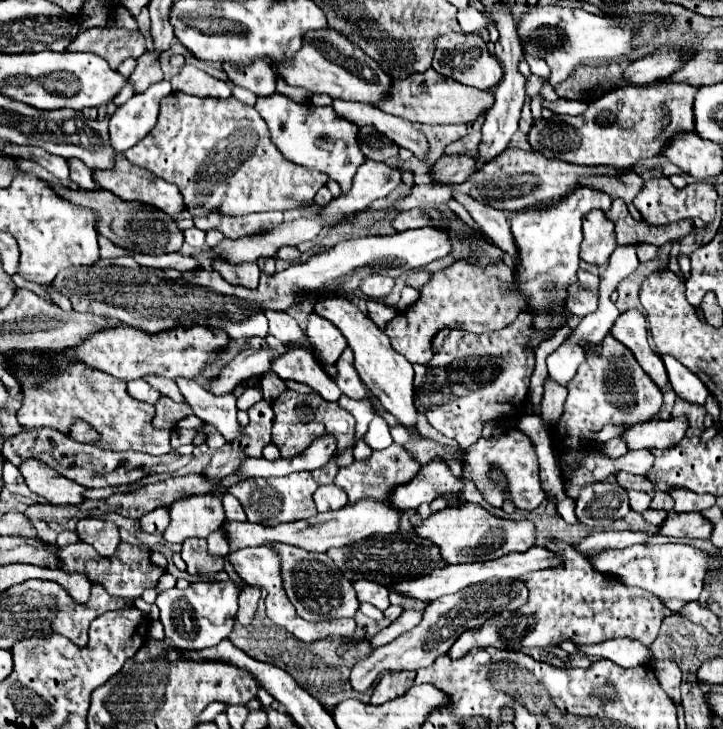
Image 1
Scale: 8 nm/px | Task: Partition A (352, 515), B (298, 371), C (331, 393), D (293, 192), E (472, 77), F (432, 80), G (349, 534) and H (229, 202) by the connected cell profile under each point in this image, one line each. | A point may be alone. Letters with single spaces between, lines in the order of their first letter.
A G
B C
D H
E
F

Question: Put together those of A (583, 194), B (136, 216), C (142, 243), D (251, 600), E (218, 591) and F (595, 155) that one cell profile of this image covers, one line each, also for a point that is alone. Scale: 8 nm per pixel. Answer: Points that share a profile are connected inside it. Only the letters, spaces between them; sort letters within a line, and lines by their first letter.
A
B C
D
E
F

